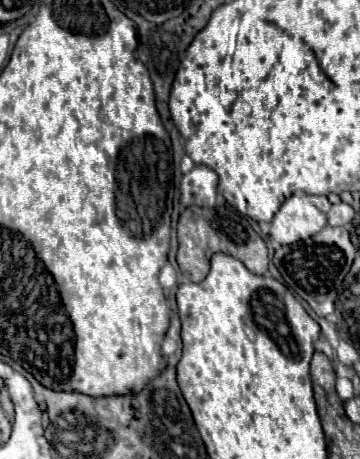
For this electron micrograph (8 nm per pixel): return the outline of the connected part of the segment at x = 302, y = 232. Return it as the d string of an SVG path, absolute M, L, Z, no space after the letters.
M304 192L292 194L270 222L272 240L290 245L310 238L326 226L330 206L326 196L310 196Z

